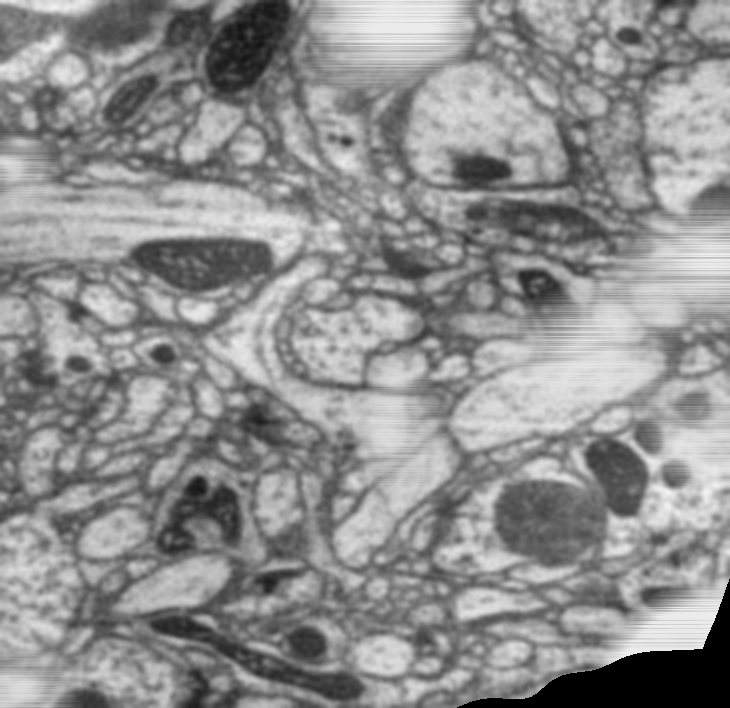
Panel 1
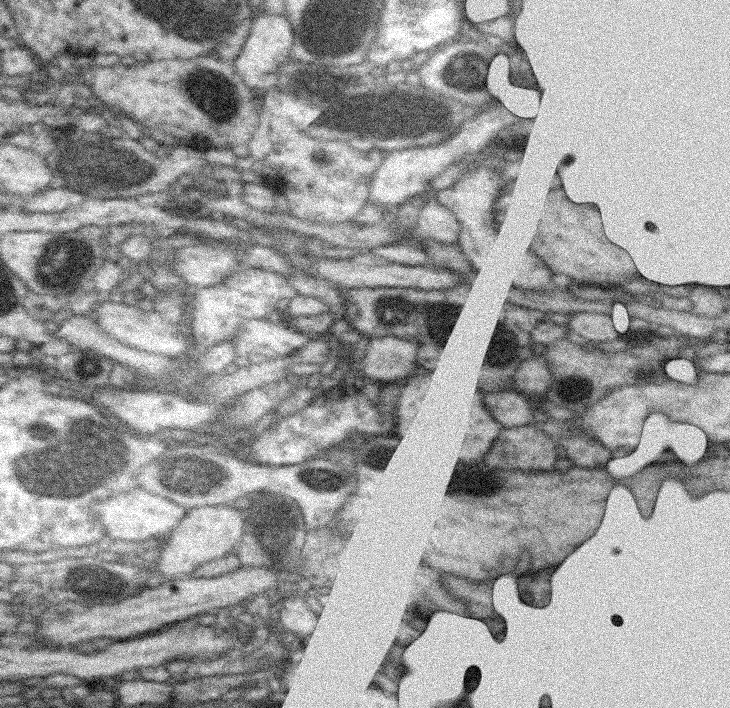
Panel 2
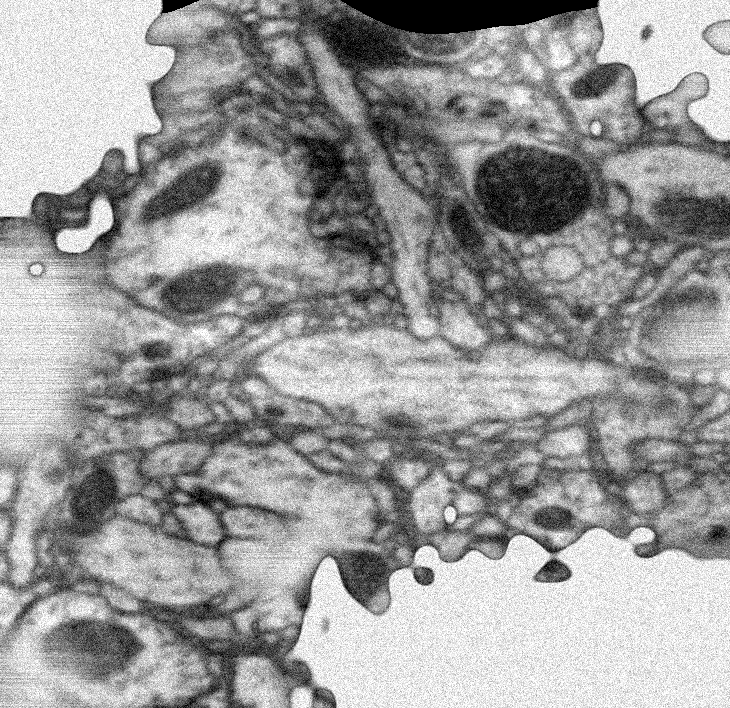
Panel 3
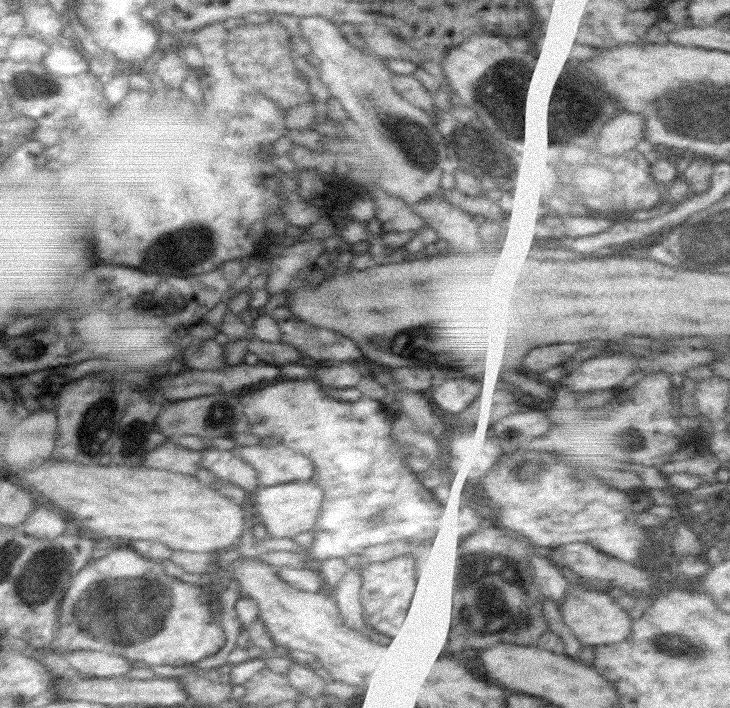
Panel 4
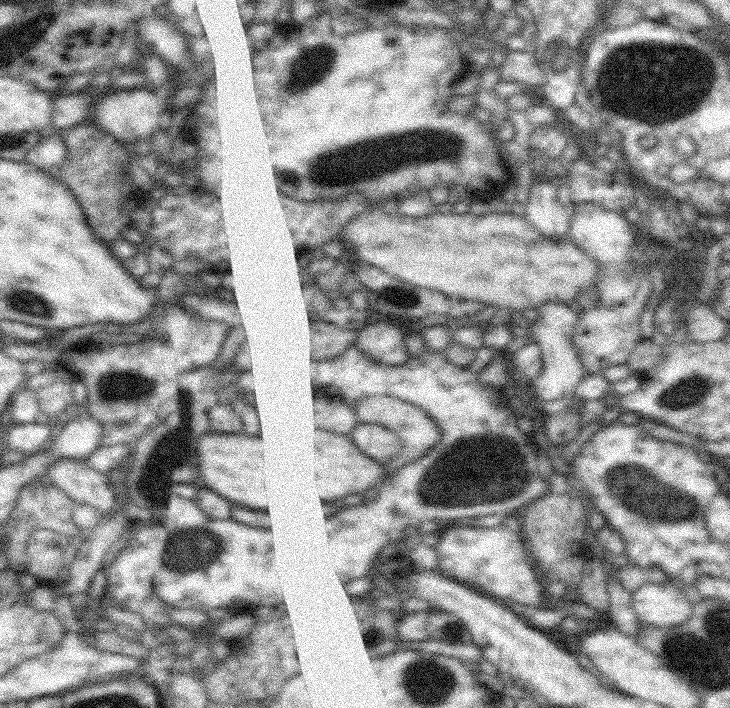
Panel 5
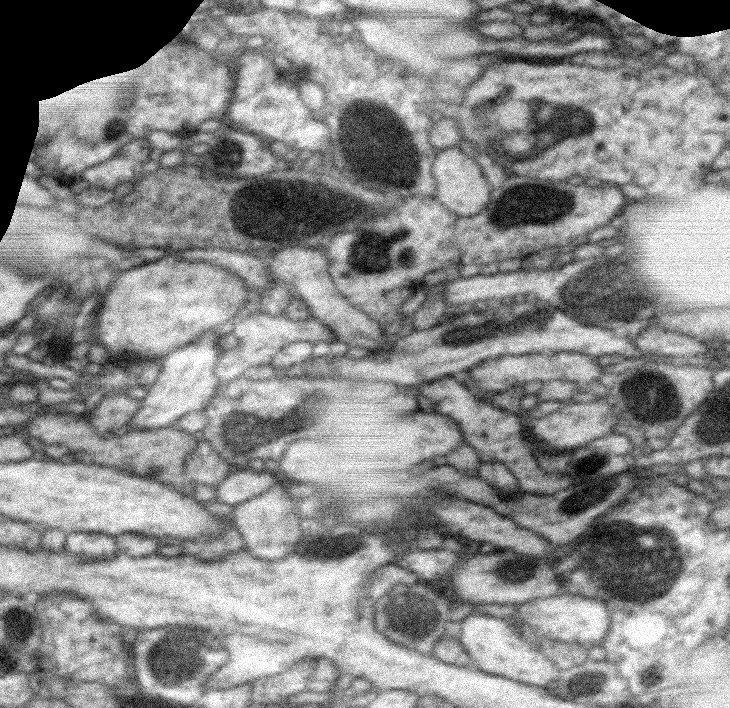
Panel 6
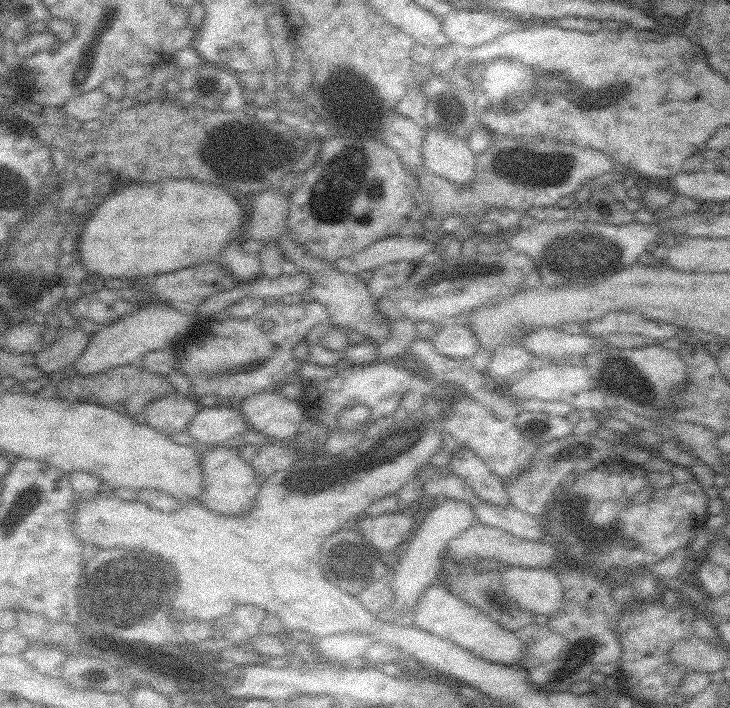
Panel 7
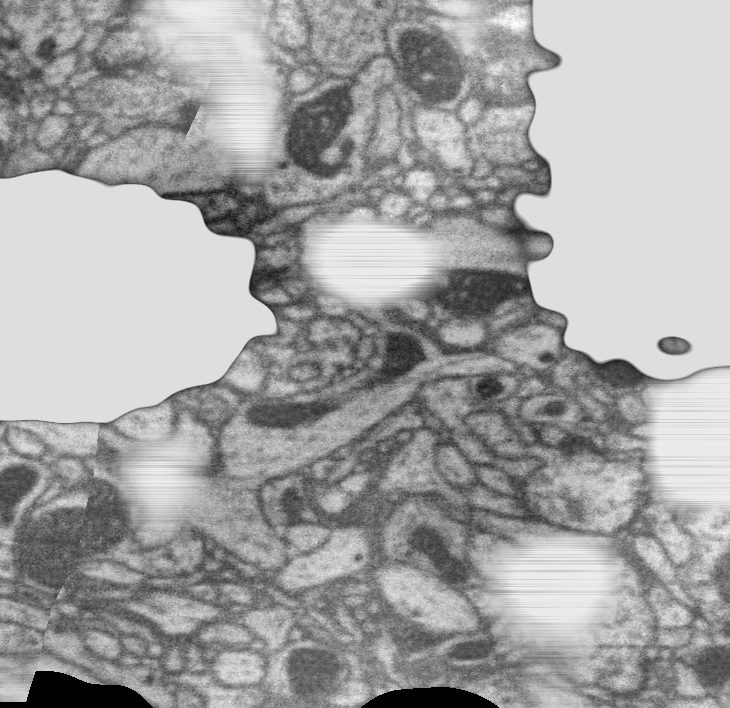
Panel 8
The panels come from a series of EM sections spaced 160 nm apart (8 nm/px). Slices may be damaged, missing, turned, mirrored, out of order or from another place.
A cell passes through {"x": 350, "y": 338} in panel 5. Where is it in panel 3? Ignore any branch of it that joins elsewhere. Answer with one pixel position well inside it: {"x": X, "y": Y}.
{"x": 170, "y": 459}

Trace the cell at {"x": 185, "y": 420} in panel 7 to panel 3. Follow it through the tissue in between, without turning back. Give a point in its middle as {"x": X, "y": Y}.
{"x": 136, "y": 507}

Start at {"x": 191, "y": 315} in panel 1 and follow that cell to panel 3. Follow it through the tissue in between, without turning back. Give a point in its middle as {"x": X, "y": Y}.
{"x": 411, "y": 474}

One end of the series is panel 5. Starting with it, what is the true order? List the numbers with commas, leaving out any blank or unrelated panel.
5, 3, 4, 1, 8, 7, 6, 2

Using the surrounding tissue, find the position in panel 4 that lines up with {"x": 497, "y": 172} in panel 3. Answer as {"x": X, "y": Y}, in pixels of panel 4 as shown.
{"x": 498, "y": 90}

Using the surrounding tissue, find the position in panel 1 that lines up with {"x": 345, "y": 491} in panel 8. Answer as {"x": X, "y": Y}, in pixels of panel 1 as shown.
{"x": 292, "y": 473}

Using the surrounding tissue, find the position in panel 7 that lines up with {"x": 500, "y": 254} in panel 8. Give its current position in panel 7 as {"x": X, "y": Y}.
{"x": 532, "y": 292}

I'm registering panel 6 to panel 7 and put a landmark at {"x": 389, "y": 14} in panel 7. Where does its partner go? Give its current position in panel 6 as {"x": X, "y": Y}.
{"x": 404, "y": 61}

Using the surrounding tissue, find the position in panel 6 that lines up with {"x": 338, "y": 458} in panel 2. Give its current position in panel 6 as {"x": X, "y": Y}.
{"x": 349, "y": 556}

